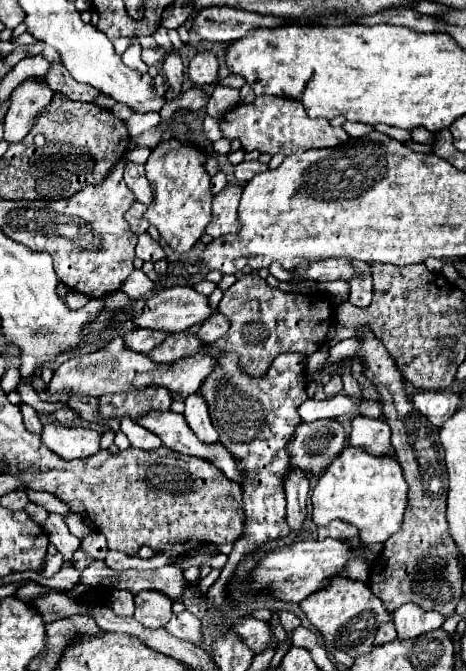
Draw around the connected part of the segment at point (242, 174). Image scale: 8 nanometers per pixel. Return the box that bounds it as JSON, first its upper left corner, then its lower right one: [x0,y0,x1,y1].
[235,161,269,183]

